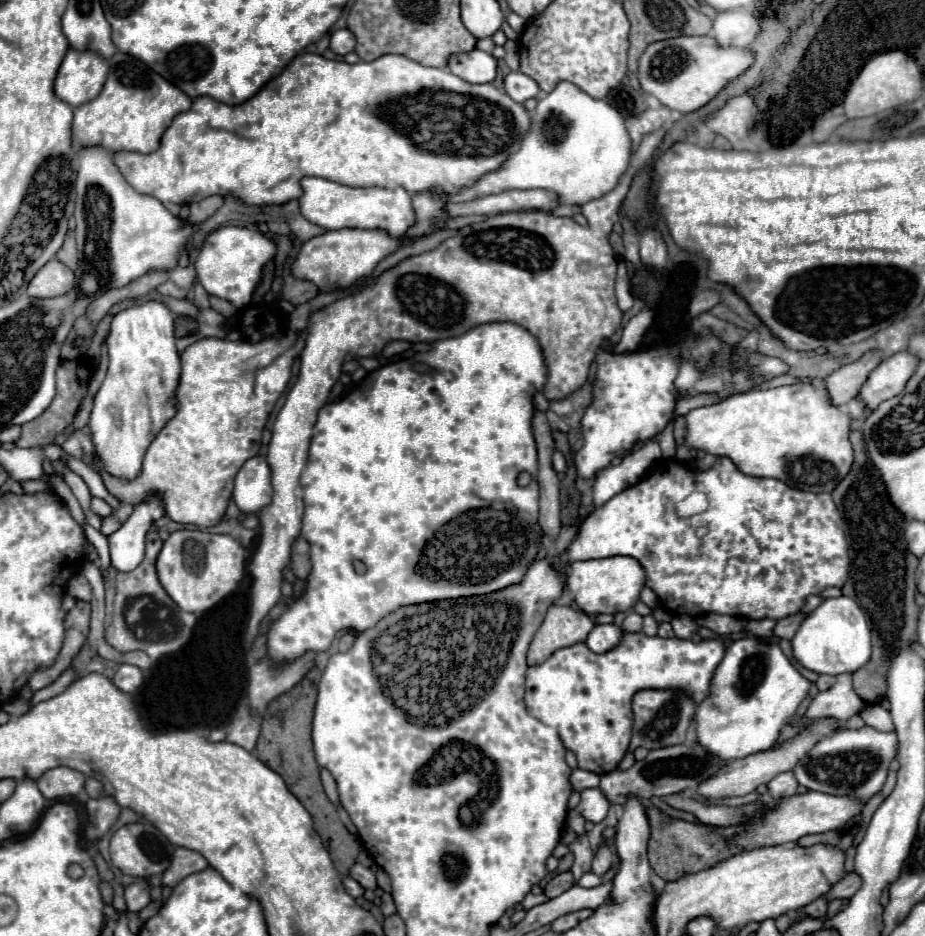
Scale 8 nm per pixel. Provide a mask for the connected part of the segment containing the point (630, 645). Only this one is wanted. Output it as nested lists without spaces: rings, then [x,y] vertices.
[[[636,632],[636,634],[626,634],[624,640],[620,642],[620,646],[604,652],[604,654],[594,654],[586,644],[574,644],[574,646],[568,646],[568,648],[562,648],[562,650],[556,650],[544,664],[538,664],[538,666],[530,666],[528,672],[526,672],[526,696],[524,696],[524,702],[526,702],[526,710],[536,716],[538,720],[542,720],[544,724],[550,724],[558,730],[564,746],[568,750],[572,750],[578,758],[578,766],[584,768],[584,770],[590,770],[590,772],[596,772],[596,774],[606,774],[606,772],[612,772],[618,768],[620,760],[624,758],[626,750],[628,750],[628,744],[630,744],[630,730],[632,730],[632,710],[630,710],[630,702],[632,702],[632,696],[638,692],[638,690],[646,690],[646,688],[682,688],[684,692],[690,694],[690,698],[700,704],[706,696],[708,696],[708,690],[710,690],[710,680],[712,680],[712,674],[716,670],[716,666],[720,664],[724,656],[724,644],[720,640],[702,640],[698,644],[694,644],[692,640],[678,640],[678,638],[660,638],[660,636],[646,636],[644,632]]]

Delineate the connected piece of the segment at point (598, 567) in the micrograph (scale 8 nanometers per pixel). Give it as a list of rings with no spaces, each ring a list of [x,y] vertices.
[[[610,556],[600,560],[572,562],[566,572],[566,586],[574,594],[580,610],[586,614],[616,614],[626,612],[634,606],[644,588],[644,568],[630,556]]]

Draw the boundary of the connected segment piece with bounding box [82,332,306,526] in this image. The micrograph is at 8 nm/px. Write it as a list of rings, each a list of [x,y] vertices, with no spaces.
[[[286,332],[282,338],[266,338],[258,344],[216,338],[194,342],[180,356],[182,374],[172,398],[176,414],[148,446],[142,472],[134,480],[124,480],[108,474],[98,454],[82,460],[102,476],[106,490],[120,502],[136,506],[158,494],[170,520],[196,526],[218,524],[238,470],[260,450],[262,428],[288,386],[290,366],[304,348],[304,336]]]

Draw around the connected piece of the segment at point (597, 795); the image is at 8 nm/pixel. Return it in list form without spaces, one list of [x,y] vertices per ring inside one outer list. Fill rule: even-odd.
[[[590,788],[590,790],[582,792],[580,804],[578,804],[578,812],[580,812],[580,816],[584,820],[598,824],[598,822],[602,822],[606,818],[608,806],[610,806],[610,802],[600,792],[600,788]]]

